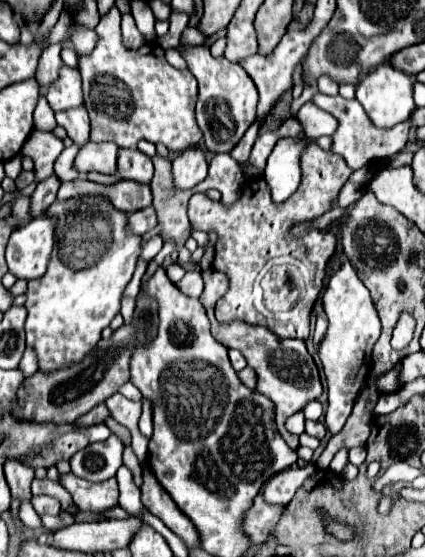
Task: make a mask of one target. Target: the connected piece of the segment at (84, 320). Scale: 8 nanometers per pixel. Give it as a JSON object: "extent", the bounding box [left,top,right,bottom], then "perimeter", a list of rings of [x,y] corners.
{"extent":[27,196,141,372],"perimeter":[[[75,196],[69,200],[55,200],[47,210],[47,216],[55,218],[55,246],[51,252],[51,260],[47,264],[45,276],[31,280],[27,284],[27,346],[33,346],[39,358],[39,368],[43,372],[69,366],[71,362],[83,360],[87,352],[91,352],[99,338],[101,330],[109,326],[113,316],[119,312],[119,302],[125,286],[129,284],[139,254],[141,254],[141,236],[129,232],[127,214],[113,208],[109,198],[101,196]]]}

